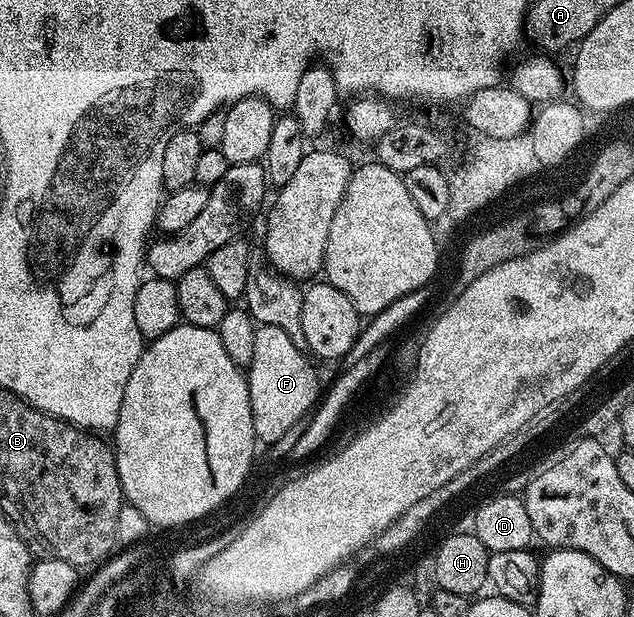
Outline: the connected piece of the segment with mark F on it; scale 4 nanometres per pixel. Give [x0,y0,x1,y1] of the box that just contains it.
[245,326,321,445]

